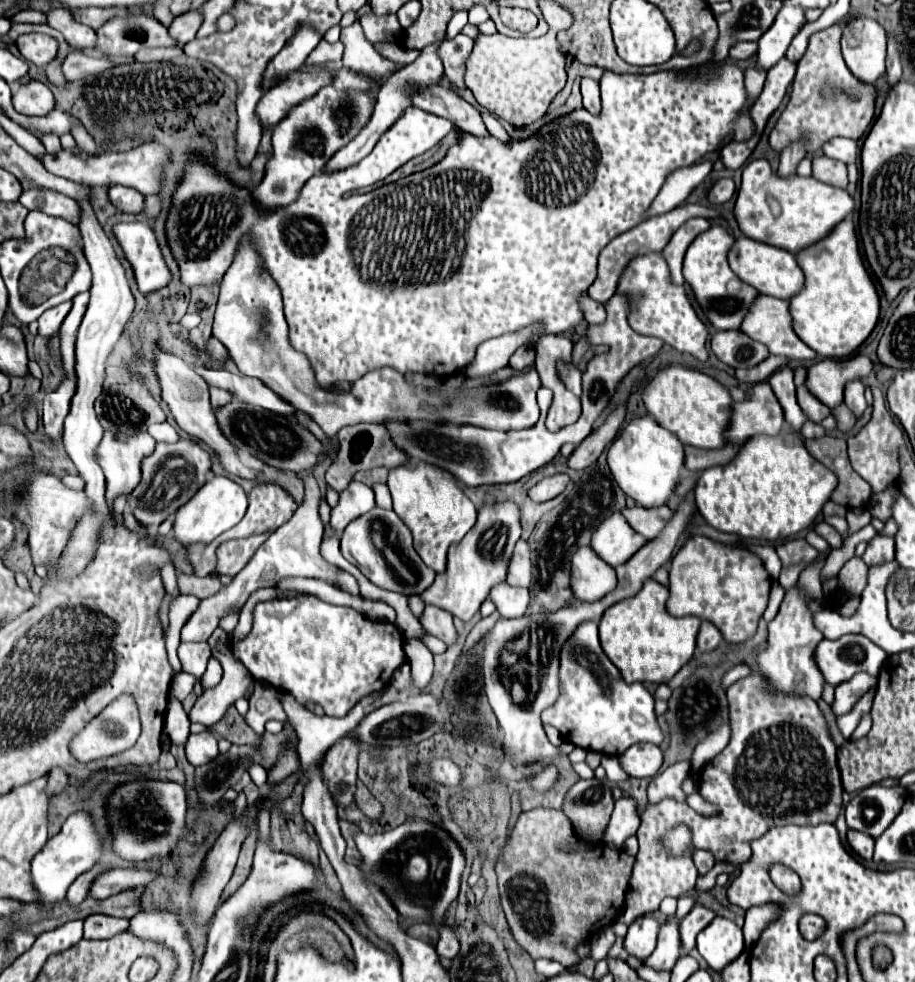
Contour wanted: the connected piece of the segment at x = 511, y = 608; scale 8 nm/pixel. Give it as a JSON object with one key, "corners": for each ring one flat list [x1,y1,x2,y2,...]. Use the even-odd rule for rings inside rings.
{"corners":[[501,582,491,588,489,598,497,606,497,612,503,618,519,618,527,612,529,606,529,590,527,588,515,588,507,582]]}

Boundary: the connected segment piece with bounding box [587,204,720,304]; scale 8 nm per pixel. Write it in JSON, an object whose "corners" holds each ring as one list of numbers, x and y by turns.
{"corners":[[685,204,685,206,677,206,677,208,671,210,671,212,665,212,665,214,661,214,661,216,649,218,649,220,641,222,639,226,627,230,625,234,617,236,615,240,611,240,609,246,603,248,603,252,601,252,601,256,599,256,599,276,597,276,595,282,589,286,587,294,589,294,593,300,605,304,605,302,615,294,617,282,619,282,623,270,627,268,627,264,629,264,635,256,643,256,643,254,651,254,651,252,661,252,661,250,667,246,667,242,671,240,671,236,675,234,675,230,677,230,681,224,685,224,689,218,694,217,714,219,720,217,720,214,716,209,711,207,705,207,699,204]]}

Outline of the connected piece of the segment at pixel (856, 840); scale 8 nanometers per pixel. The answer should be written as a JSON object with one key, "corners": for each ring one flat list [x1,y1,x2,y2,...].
{"corners":[[849,830,849,832,847,832,847,842,849,842,849,846,851,846,863,860,871,860,871,858,873,858,875,840,873,840,873,838,867,838,867,834,859,834,857,830]]}

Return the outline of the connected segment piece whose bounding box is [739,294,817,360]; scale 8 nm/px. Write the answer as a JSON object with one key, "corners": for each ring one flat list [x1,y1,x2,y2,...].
{"corners":[[759,294,755,298,755,302,751,304,749,312,745,314,743,322,741,322,741,328,739,328,743,334,747,334,749,338,761,342,767,346,769,354,777,354,777,356,785,356,789,360,813,360,817,354,805,346,799,336,793,332,791,328,791,314,789,314,789,302,787,300,781,300,781,298,775,298,775,296,765,296,765,294]]}

